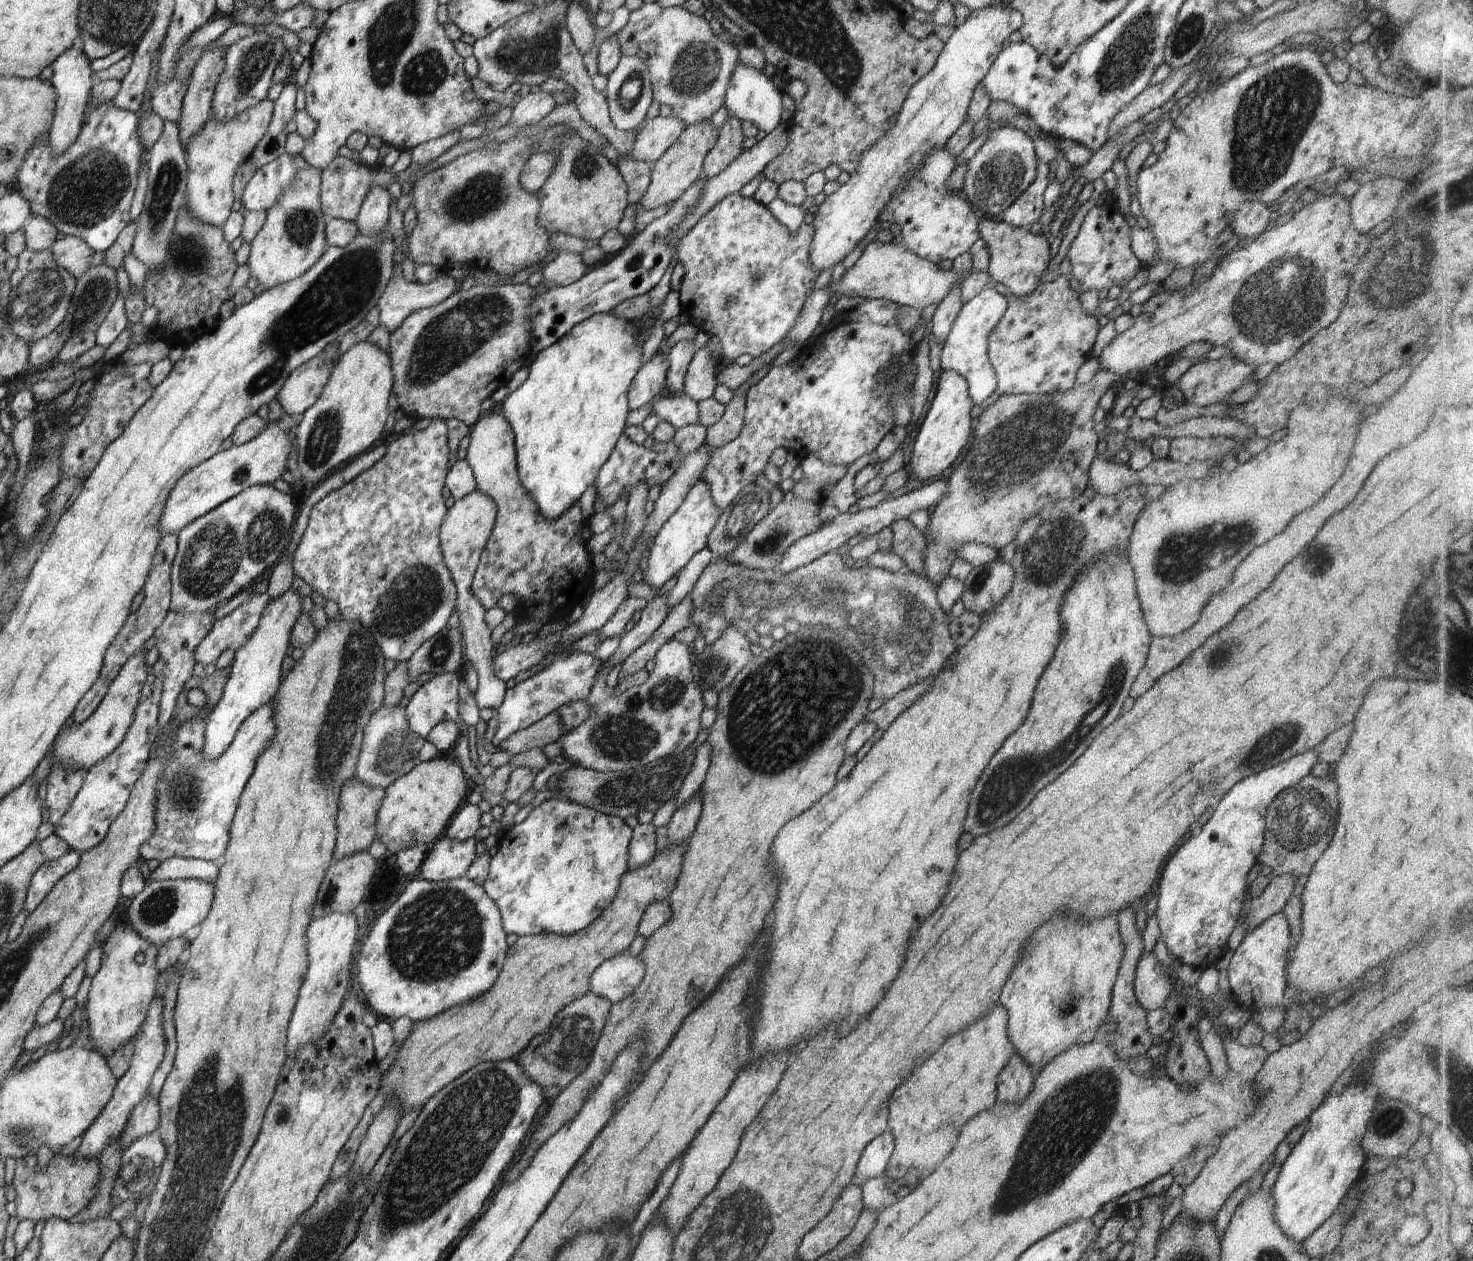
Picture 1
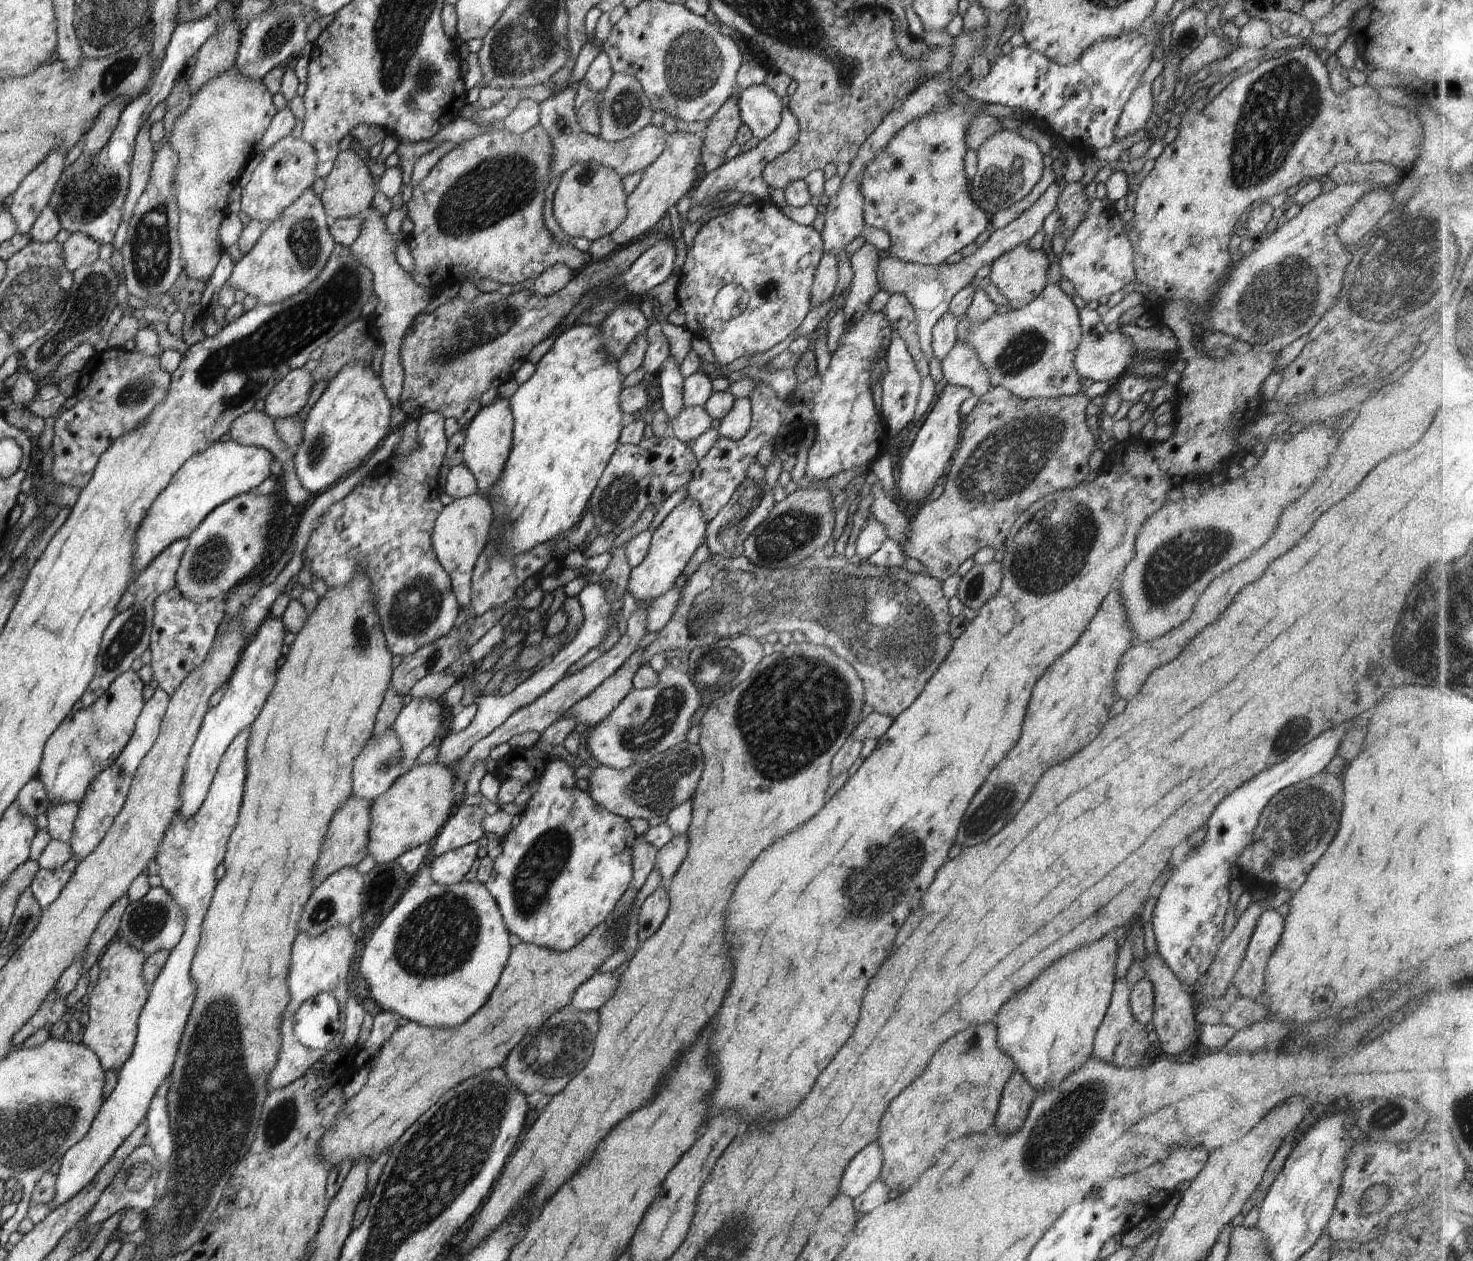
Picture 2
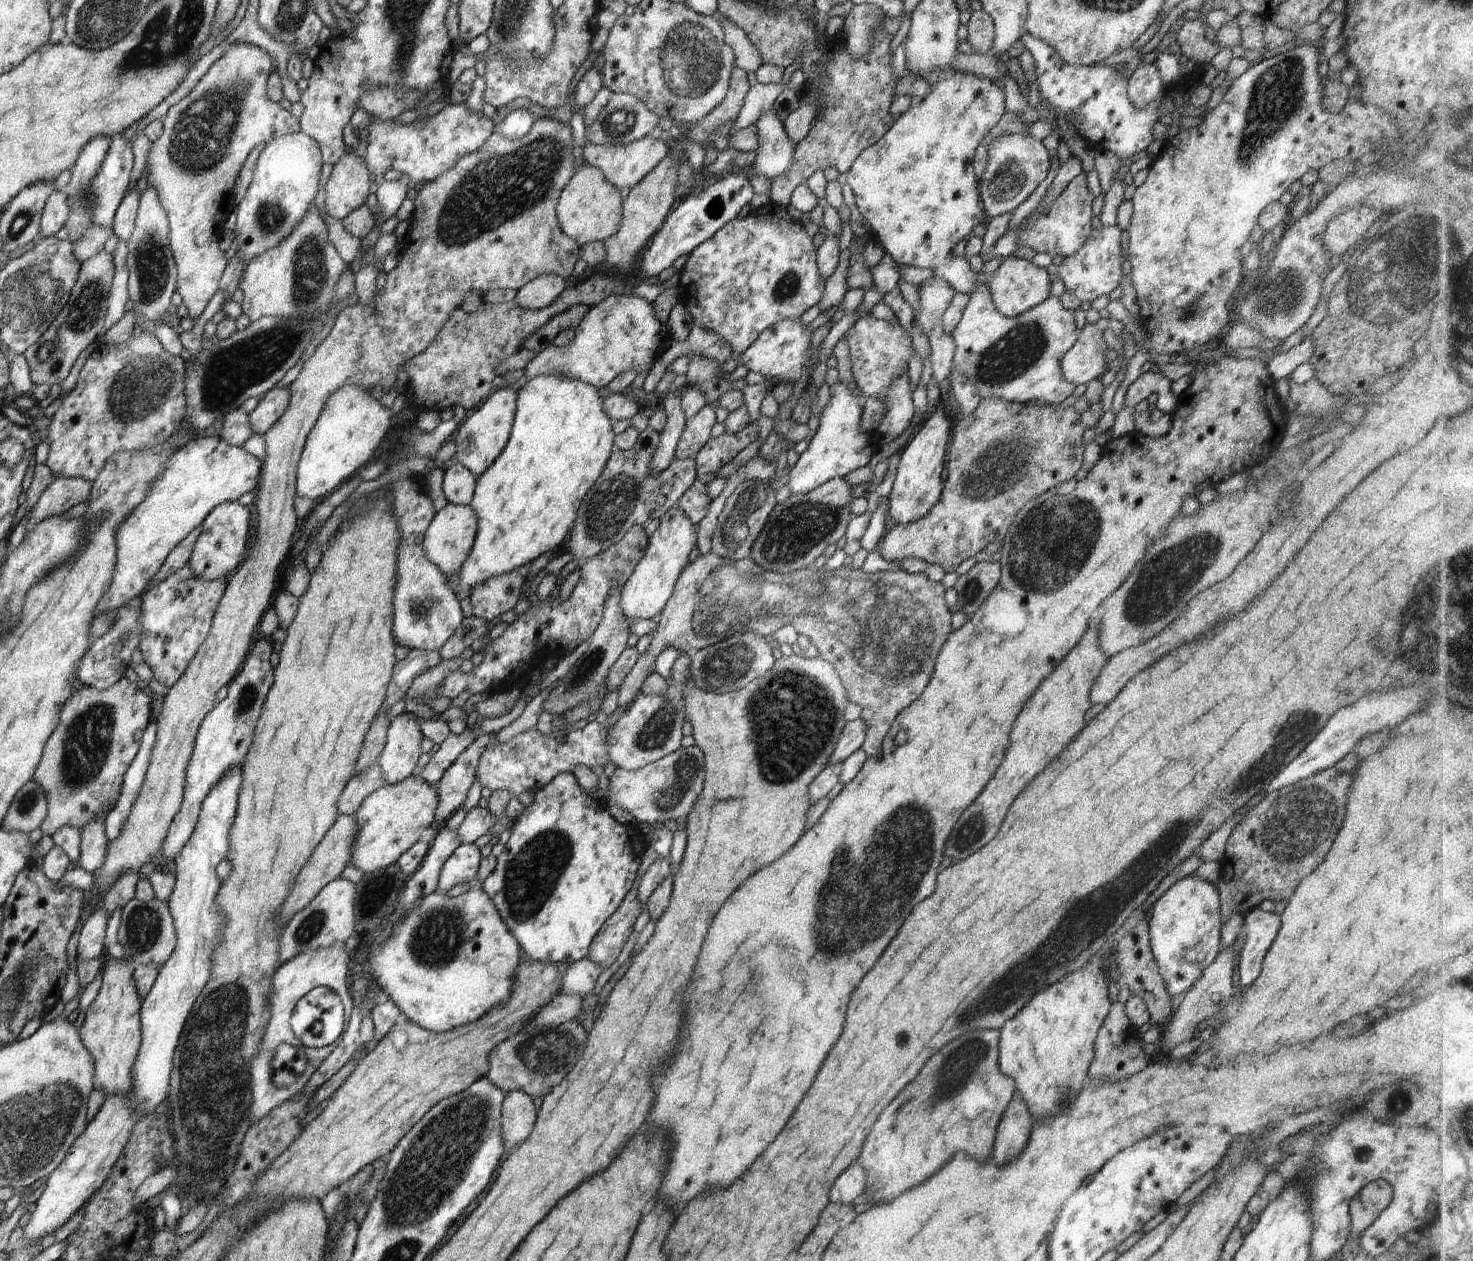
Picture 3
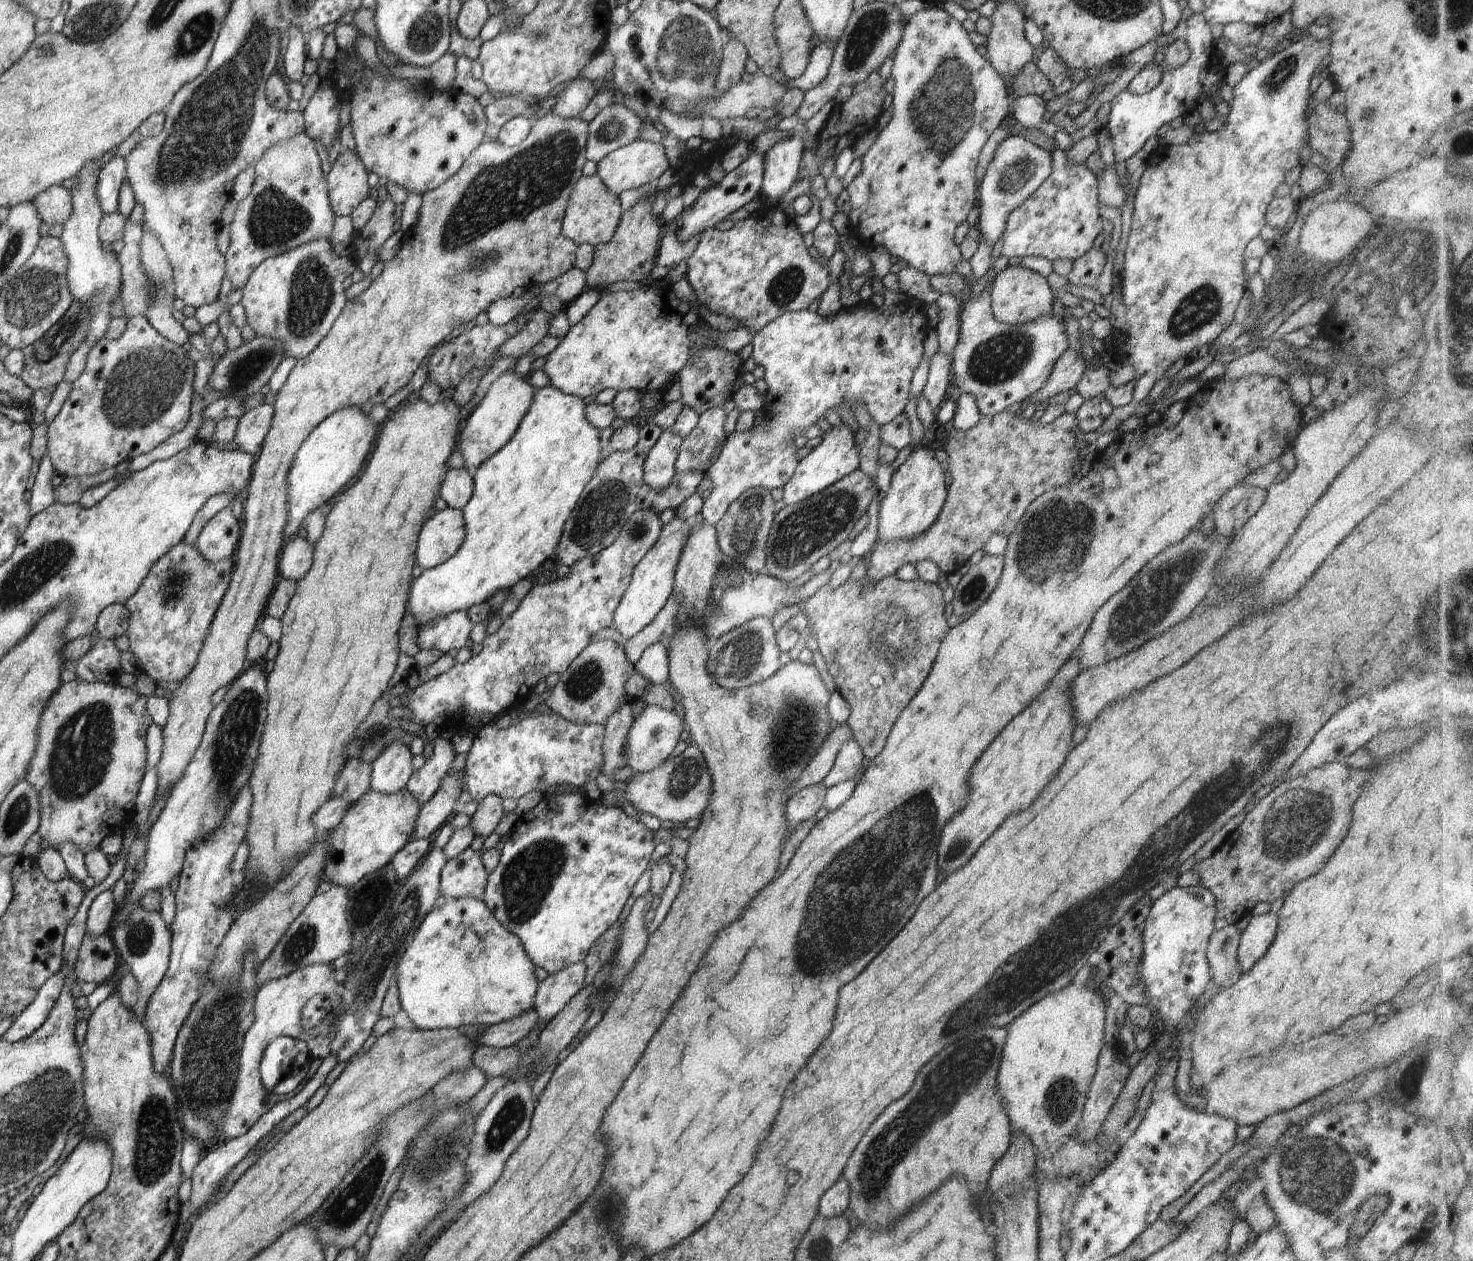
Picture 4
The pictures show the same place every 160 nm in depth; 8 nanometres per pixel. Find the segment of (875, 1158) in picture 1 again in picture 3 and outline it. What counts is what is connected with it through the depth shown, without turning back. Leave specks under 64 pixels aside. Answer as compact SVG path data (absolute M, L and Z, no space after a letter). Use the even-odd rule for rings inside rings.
M854 1162L846 1172L840 1174L840 1178L834 1182L834 1188L830 1192L830 1200L836 1204L848 1205L854 1202L866 1188L866 1176L864 1168Z

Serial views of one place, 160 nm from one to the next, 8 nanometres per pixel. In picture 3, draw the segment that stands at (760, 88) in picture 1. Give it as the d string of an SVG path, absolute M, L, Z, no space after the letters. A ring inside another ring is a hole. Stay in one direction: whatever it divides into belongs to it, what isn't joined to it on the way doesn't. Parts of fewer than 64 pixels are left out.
M771 110L764 112L755 126L759 148L752 170L770 180L780 178L792 166L796 144L788 138L783 122Z

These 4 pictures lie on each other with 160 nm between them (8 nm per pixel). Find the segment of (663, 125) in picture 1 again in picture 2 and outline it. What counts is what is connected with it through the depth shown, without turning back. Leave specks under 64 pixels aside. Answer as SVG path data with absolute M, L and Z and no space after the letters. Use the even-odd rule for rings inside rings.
M570 87L540 102L538 106L540 106L539 124L548 132L552 140L552 177L560 176L562 172L569 170L577 163L592 160L592 162L598 162L601 166L614 170L620 178L624 178L634 172L646 170L660 157L666 145L668 134L664 128L652 125L616 143L608 143L599 136L584 134L577 123L577 114L574 110L575 94Z

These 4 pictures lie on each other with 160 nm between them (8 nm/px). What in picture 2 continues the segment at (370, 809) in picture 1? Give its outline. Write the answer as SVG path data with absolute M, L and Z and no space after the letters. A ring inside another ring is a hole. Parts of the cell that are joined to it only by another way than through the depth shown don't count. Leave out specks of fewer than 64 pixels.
M351 795L344 802L344 806L340 806L340 810L336 810L336 814L334 814L334 818L330 822L326 838L324 838L320 857L316 860L316 870L314 870L314 876L312 876L314 886L324 882L324 880L338 872L338 870L354 868L367 858L370 808L370 801L354 798L354 795Z

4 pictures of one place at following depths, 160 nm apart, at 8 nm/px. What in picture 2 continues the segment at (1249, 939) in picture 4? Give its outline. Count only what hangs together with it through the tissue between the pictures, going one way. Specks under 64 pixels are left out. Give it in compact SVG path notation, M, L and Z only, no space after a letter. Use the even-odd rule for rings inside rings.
M1264 910L1256 922L1254 933L1248 942L1240 968L1232 978L1238 994L1259 1001L1264 990L1264 972L1272 950L1280 941L1284 930L1284 919L1273 910Z

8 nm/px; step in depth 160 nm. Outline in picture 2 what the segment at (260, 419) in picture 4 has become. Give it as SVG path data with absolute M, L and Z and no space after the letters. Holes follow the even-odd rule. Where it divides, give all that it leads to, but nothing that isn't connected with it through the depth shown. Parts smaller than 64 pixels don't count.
M304 367L294 368L266 396L263 413L272 420L291 418L306 406L311 390L310 372Z

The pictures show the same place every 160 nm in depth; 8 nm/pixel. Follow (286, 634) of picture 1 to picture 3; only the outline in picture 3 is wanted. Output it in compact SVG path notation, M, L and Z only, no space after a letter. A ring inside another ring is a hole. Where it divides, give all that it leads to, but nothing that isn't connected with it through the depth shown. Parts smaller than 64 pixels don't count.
M260 639L254 644L254 650L248 654L244 660L243 667L239 670L238 675L228 684L228 696L222 700L213 710L204 718L199 732L197 734L194 752L186 768L186 786L184 786L184 802L182 802L181 811L176 814L172 824L166 832L166 838L162 842L162 857L164 862L174 860L180 854L180 850L188 843L189 837L193 834L197 824L197 816L200 813L208 792L228 774L232 768L242 768L246 762L246 754L250 750L250 744L254 740L256 726L262 714L262 706L266 701L266 696L272 686L272 664L270 656L273 653L274 644L268 639Z

